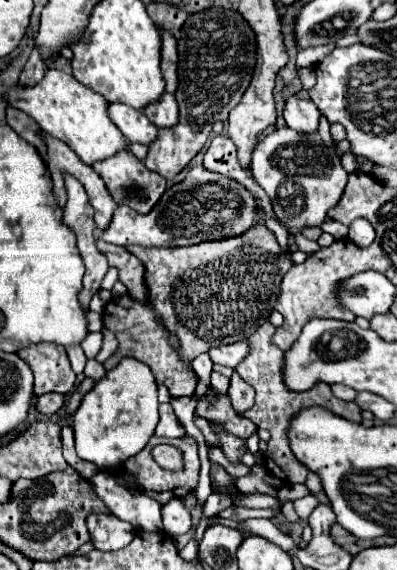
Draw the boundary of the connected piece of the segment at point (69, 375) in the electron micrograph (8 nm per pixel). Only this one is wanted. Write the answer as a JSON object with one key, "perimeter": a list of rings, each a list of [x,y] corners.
{"perimeter":[[[39,342],[17,352],[35,374],[35,396],[45,392],[71,392],[75,384],[75,372],[69,366],[67,354],[61,346]]]}

